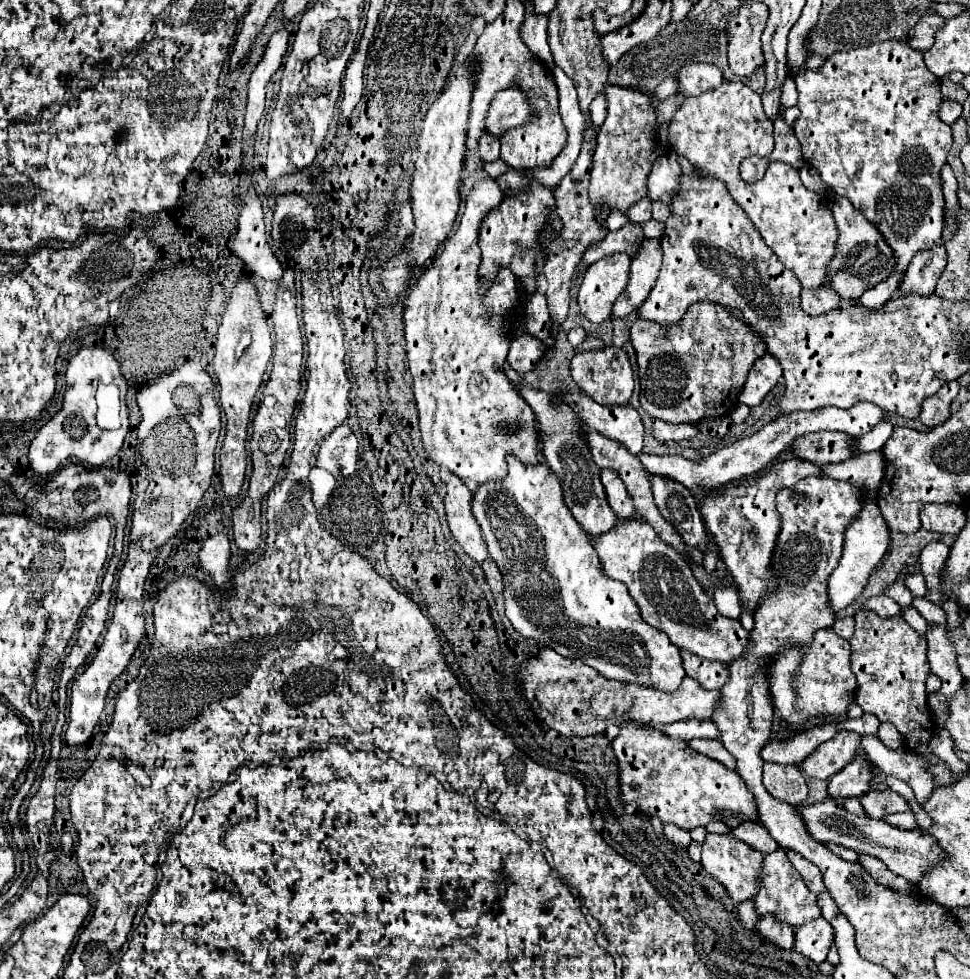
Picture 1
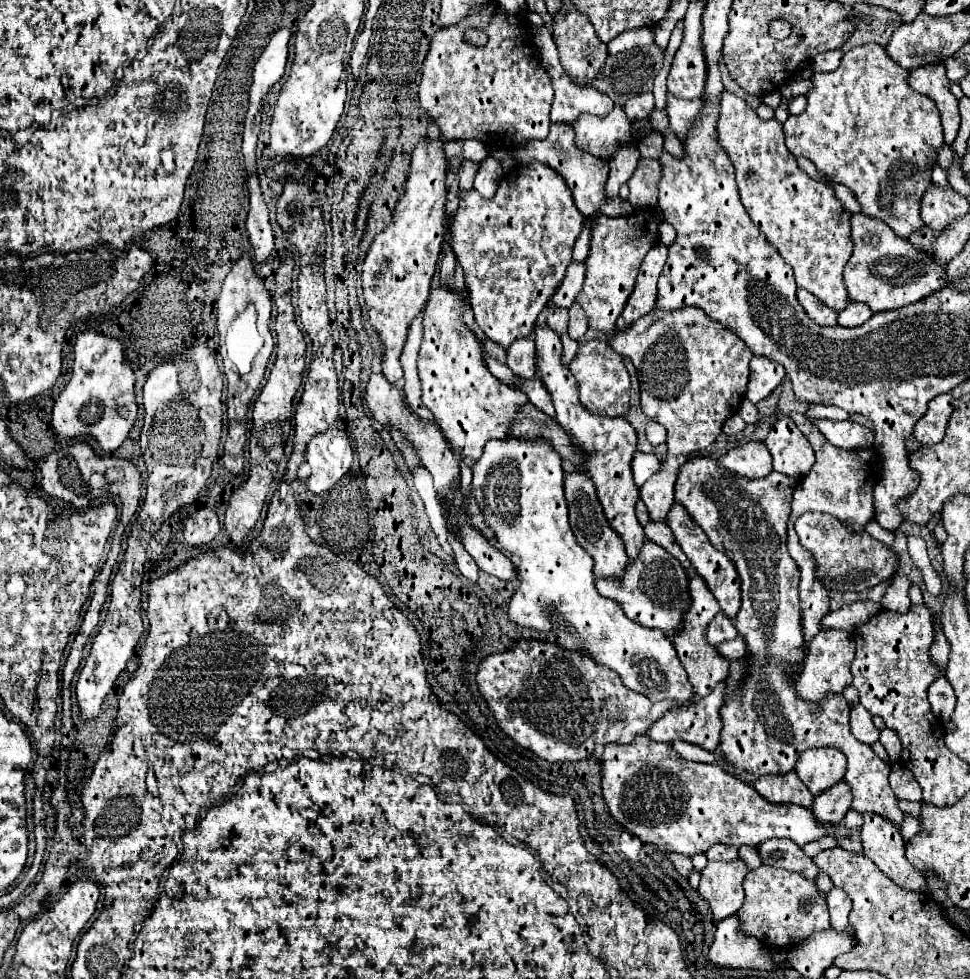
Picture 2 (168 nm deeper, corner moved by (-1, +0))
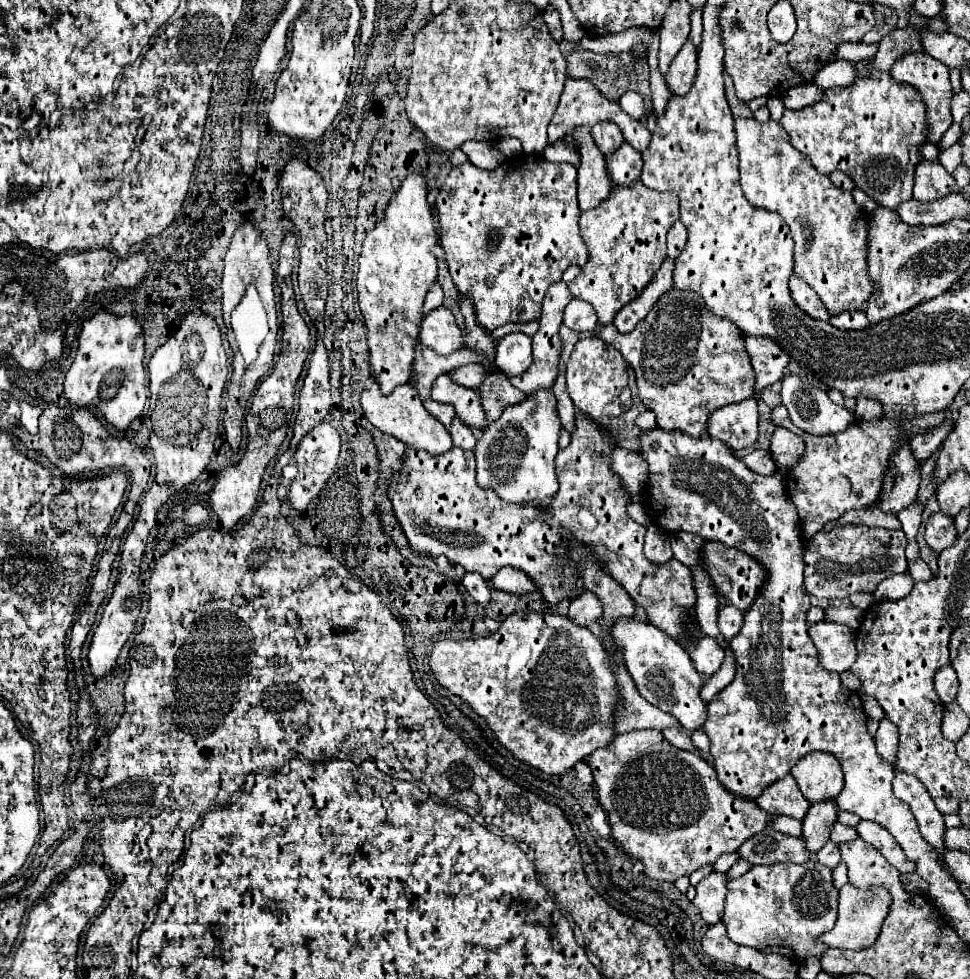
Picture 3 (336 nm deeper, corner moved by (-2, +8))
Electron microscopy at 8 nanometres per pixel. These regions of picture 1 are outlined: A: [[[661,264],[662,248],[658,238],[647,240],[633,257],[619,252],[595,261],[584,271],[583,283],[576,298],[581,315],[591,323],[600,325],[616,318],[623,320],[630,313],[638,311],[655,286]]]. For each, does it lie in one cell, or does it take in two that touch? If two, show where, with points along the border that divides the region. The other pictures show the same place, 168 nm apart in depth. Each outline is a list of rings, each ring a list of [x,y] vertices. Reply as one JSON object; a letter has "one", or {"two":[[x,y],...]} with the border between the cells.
{"A":{"two":[[633,257],[629,265],[627,284],[614,301],[612,307],[611,316],[613,318]]}}

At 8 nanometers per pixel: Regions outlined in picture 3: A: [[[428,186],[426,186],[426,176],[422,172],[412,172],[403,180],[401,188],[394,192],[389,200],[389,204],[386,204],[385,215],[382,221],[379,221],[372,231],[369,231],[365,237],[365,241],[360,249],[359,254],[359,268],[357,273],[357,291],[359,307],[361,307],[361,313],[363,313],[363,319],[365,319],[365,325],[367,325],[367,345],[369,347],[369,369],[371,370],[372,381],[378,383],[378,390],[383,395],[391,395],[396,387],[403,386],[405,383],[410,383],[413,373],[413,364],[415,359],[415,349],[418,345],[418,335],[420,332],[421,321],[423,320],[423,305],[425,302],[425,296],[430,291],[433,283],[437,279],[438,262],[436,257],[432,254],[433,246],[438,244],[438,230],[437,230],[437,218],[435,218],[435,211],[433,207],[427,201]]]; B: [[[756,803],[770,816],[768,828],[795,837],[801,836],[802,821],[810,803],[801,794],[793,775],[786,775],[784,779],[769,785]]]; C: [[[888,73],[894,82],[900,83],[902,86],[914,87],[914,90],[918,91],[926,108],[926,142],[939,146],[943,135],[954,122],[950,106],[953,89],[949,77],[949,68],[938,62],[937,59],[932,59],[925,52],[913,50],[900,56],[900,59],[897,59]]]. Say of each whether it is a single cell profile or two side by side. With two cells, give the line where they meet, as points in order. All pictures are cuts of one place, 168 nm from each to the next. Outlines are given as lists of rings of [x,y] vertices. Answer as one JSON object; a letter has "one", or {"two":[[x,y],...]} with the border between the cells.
{"A":"one","B":{"two":[[770,816],[787,815],[801,822]]},"C":"one"}

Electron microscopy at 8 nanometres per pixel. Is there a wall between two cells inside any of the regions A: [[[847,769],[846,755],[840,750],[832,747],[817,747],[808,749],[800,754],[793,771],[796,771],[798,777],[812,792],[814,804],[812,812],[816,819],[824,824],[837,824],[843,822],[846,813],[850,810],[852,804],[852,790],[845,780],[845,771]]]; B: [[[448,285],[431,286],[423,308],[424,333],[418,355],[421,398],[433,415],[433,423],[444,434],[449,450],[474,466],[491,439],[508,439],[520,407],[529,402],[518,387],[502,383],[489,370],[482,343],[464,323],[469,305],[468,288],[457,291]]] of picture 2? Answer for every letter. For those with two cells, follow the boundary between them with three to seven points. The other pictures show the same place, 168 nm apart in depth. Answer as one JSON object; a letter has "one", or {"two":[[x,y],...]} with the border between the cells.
{"A":{"two":[[844,780],[838,780],[815,796]]},"B":"one"}

